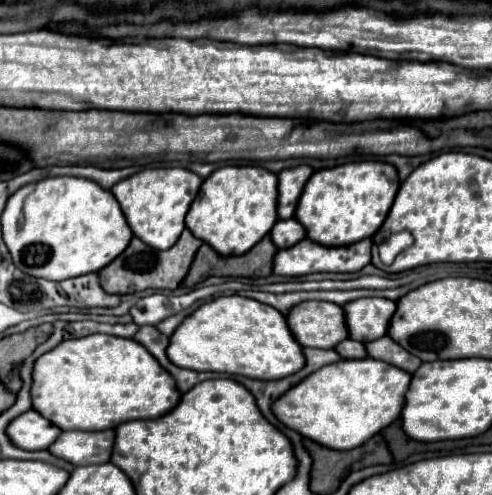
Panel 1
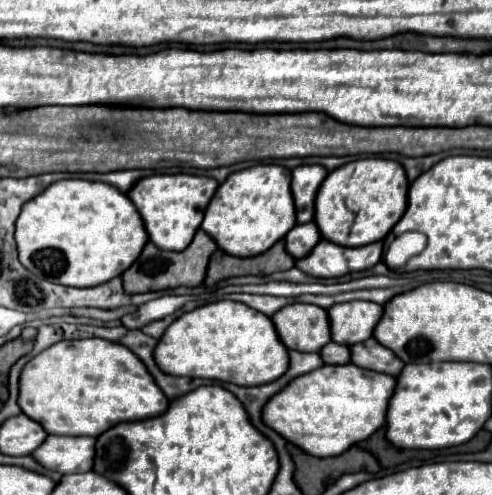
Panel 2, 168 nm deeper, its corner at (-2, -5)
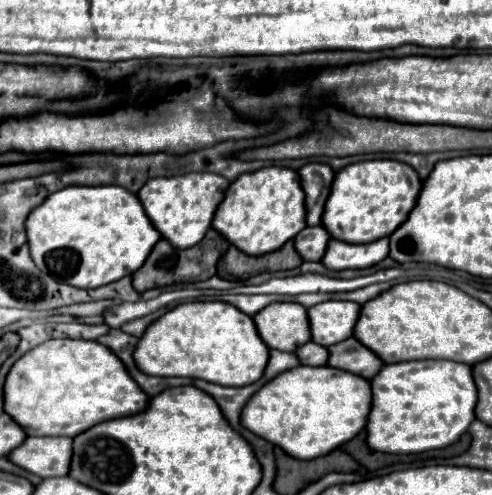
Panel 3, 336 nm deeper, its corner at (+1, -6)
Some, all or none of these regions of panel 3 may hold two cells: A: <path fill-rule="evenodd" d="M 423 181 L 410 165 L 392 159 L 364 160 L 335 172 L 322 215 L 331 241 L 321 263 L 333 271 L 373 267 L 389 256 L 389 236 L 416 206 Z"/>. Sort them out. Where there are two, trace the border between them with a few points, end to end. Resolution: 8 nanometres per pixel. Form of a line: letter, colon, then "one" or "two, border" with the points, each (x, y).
A: two, border (388, 237), (384, 236), (362, 243), (347, 242), (335, 237), (331, 238)

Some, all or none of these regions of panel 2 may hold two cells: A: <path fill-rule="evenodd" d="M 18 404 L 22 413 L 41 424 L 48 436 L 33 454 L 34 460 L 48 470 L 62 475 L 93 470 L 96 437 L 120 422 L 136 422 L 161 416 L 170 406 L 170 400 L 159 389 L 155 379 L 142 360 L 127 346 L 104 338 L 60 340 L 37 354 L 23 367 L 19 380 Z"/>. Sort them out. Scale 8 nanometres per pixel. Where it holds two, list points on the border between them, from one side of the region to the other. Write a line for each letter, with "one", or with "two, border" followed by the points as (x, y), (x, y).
A: two, border (48, 435), (63, 434), (95, 437)

